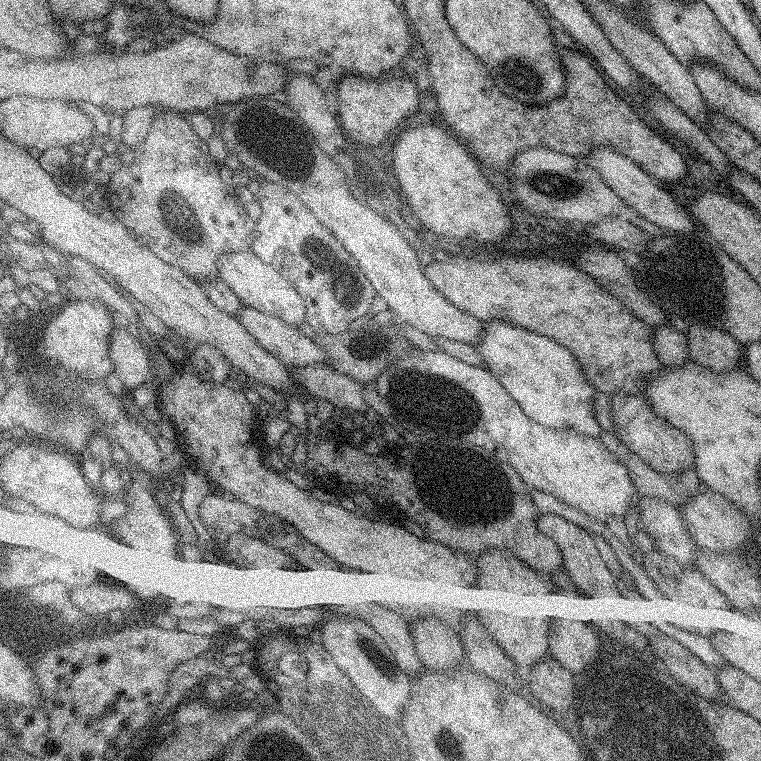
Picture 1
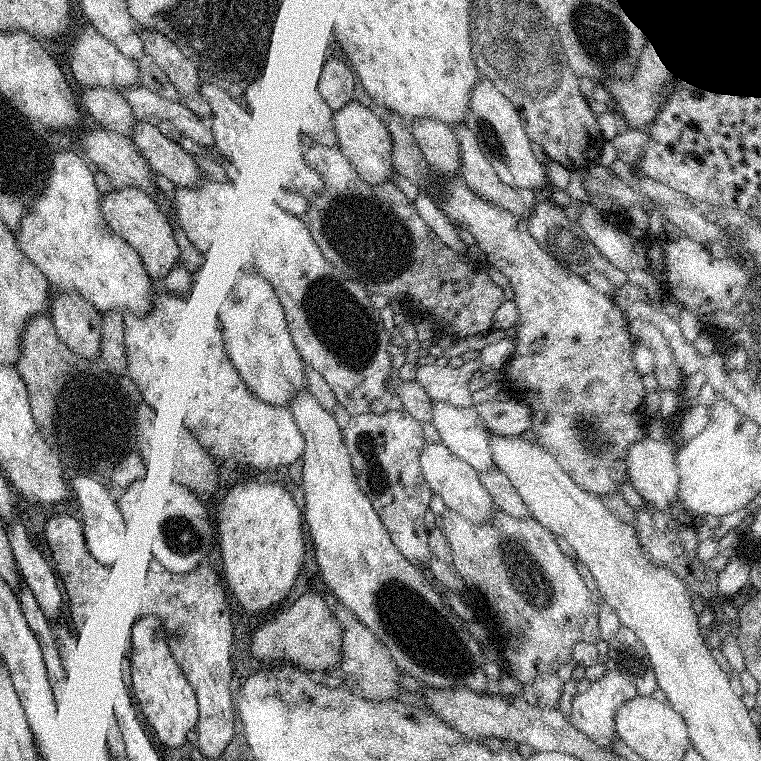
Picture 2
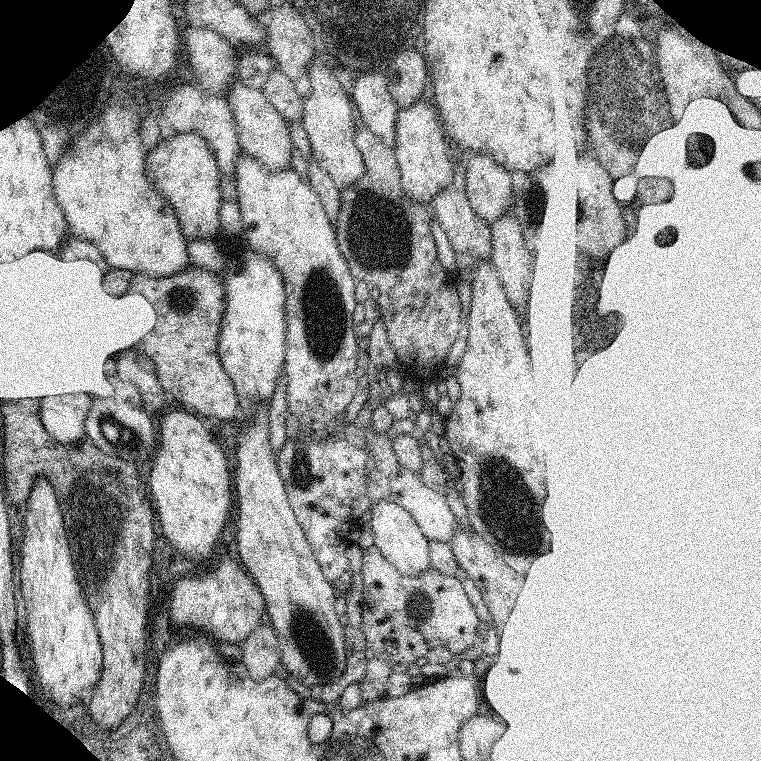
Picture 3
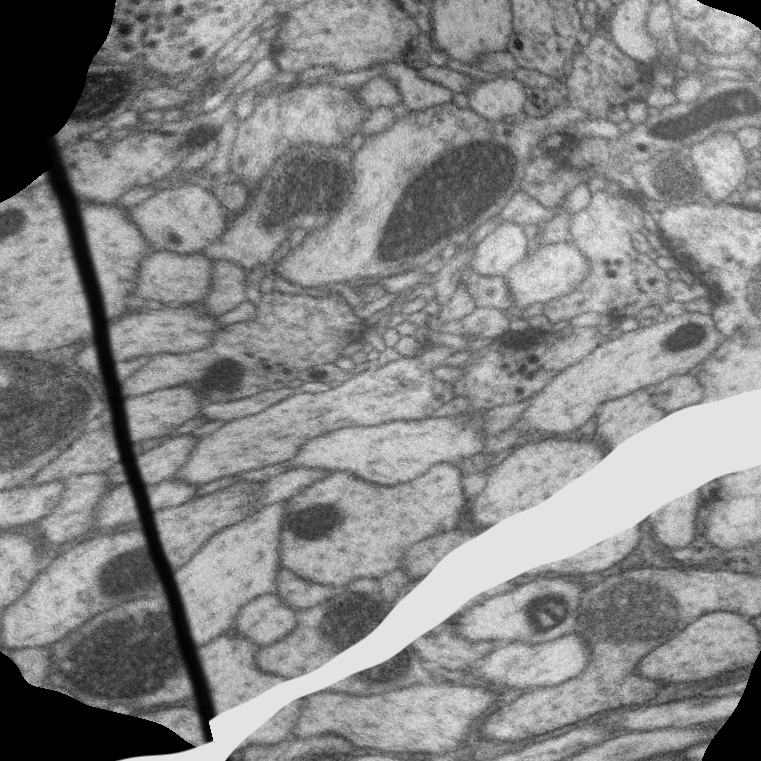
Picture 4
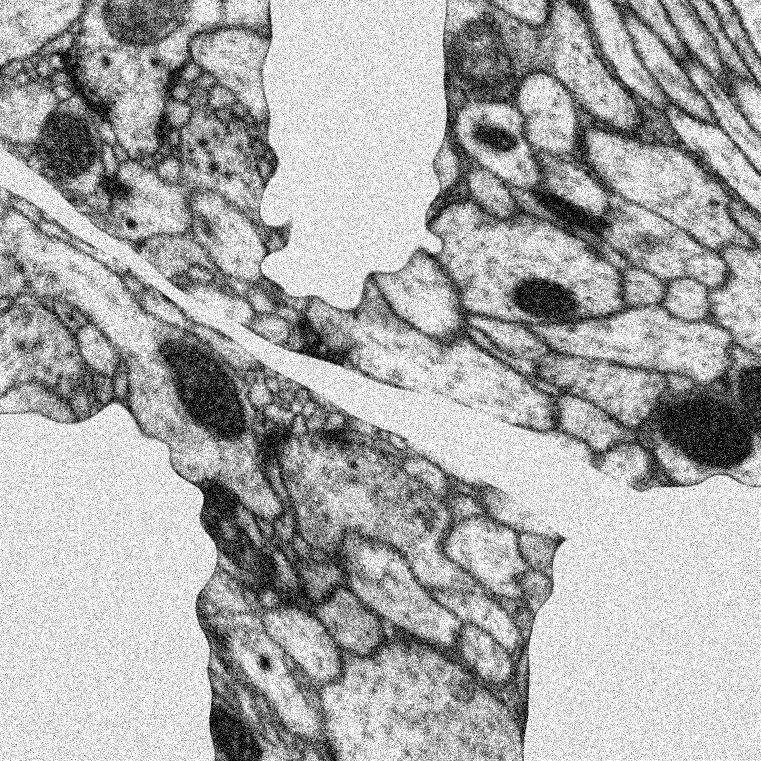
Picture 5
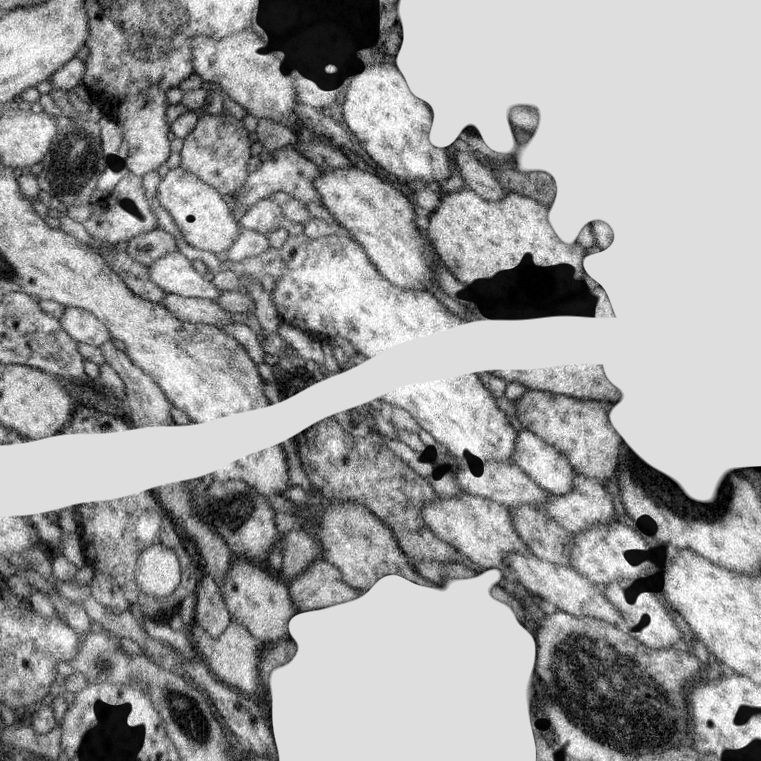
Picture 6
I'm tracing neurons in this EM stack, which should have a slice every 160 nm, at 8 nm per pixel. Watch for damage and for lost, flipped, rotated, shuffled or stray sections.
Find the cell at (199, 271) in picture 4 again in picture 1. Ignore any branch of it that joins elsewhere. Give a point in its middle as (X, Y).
(436, 647)

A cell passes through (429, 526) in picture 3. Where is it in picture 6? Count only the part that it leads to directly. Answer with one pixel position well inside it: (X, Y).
(172, 272)

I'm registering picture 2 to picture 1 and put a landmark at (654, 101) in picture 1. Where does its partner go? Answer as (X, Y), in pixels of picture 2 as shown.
(31, 569)

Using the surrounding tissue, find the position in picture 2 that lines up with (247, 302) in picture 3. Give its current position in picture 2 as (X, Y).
(263, 344)

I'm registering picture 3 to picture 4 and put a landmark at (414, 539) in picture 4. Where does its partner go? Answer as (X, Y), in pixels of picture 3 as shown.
(165, 378)

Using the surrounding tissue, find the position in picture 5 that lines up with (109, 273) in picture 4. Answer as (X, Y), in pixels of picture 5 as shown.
(403, 680)

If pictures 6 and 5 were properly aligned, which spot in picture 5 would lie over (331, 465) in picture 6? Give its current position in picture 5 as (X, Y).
(300, 471)

